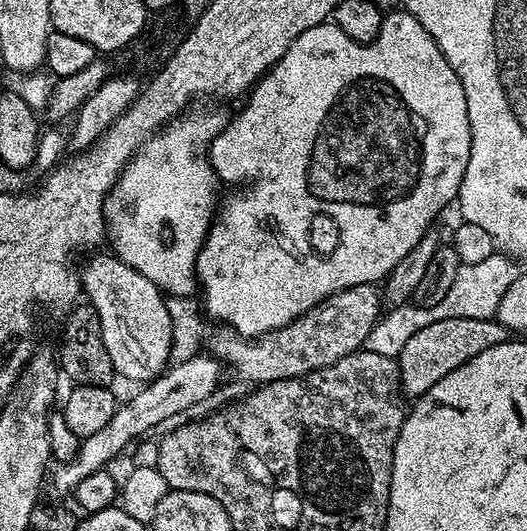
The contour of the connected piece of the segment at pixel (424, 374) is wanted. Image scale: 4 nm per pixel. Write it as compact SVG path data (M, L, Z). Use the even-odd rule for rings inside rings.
M445 318L443 321L432 322L423 330L415 333L404 346L399 363L401 365L401 391L406 397L416 398L423 395L439 378L447 378L451 370L459 370L463 362L471 362L475 354L483 354L483 350L491 350L491 346L501 344L510 339L508 328L492 318Z

